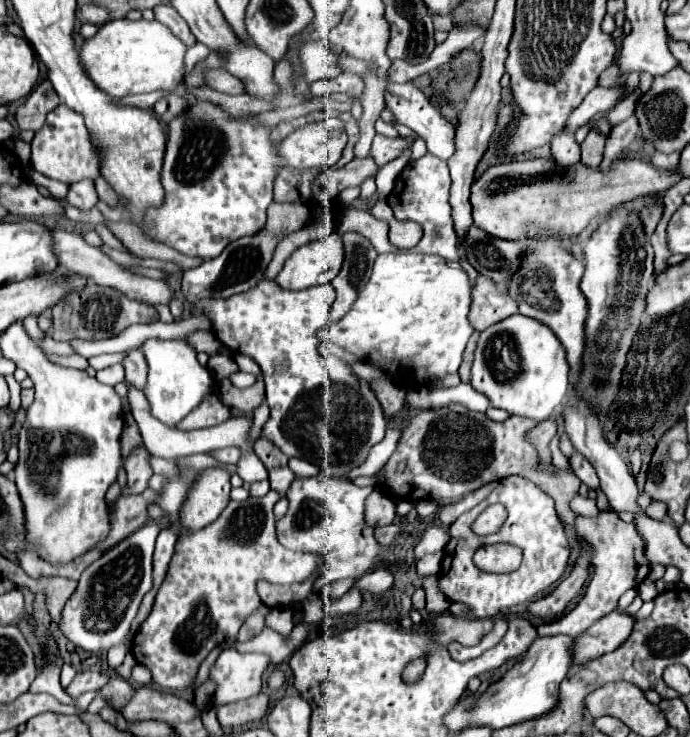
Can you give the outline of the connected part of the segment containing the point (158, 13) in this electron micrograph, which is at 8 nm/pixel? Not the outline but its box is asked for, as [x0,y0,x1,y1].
[155,4,195,46]

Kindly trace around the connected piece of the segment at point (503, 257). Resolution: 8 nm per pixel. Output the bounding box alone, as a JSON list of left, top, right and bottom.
[459,226,523,290]

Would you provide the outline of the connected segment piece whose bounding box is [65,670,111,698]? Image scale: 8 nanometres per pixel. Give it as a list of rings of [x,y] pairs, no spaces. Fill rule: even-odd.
[[[101,670],[81,672],[81,674],[77,674],[75,680],[65,688],[65,692],[67,692],[71,698],[79,698],[83,692],[103,688],[109,680],[111,680],[111,676],[105,674],[105,672],[101,672]]]

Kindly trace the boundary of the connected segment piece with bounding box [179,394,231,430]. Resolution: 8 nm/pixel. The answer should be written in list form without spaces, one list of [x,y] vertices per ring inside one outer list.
[[[209,396],[201,402],[199,408],[195,408],[181,424],[181,430],[197,430],[197,428],[209,428],[209,426],[217,426],[223,424],[231,418],[231,410],[221,404],[221,400],[217,396]]]

